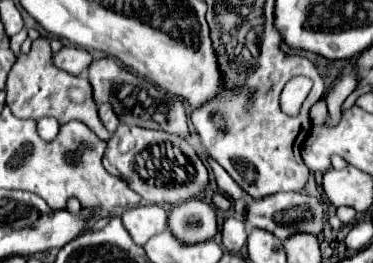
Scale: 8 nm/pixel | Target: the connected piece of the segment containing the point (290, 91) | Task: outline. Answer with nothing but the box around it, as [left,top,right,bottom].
[280,78,312,114]

